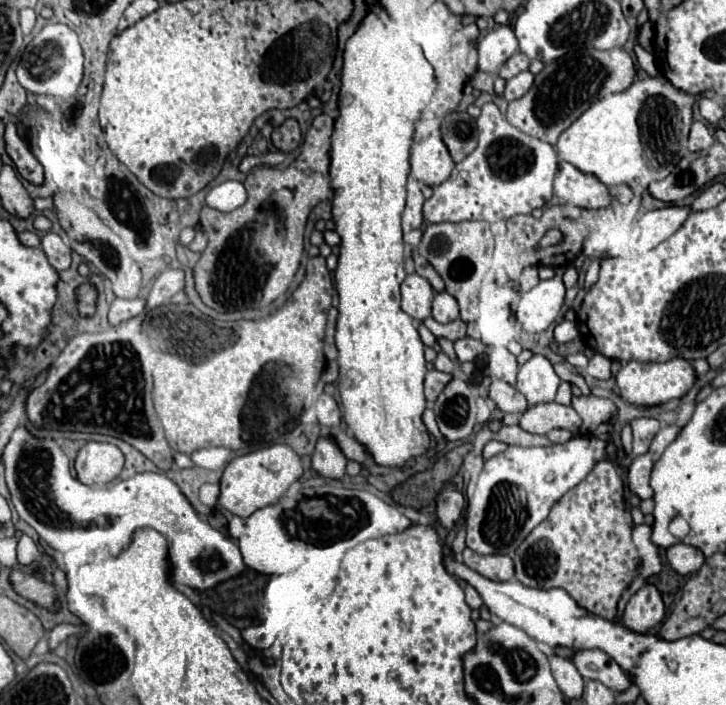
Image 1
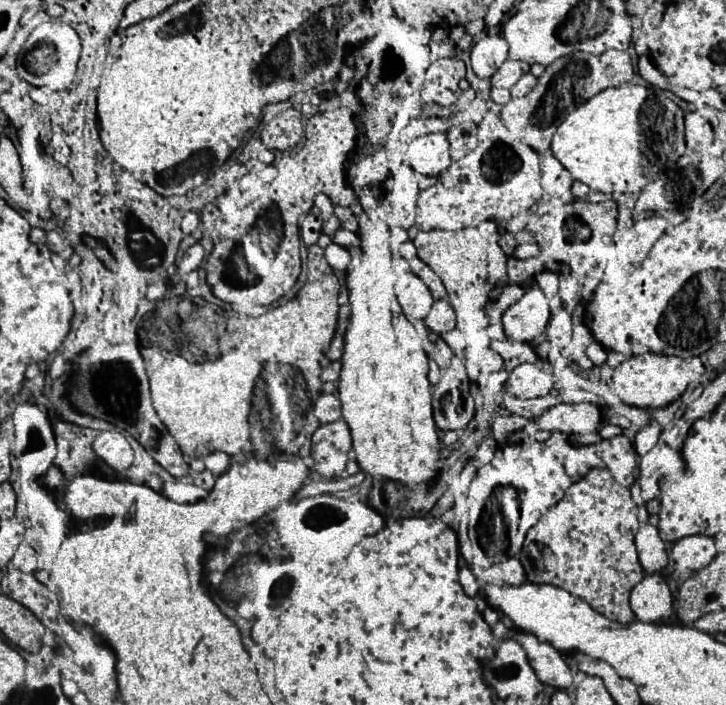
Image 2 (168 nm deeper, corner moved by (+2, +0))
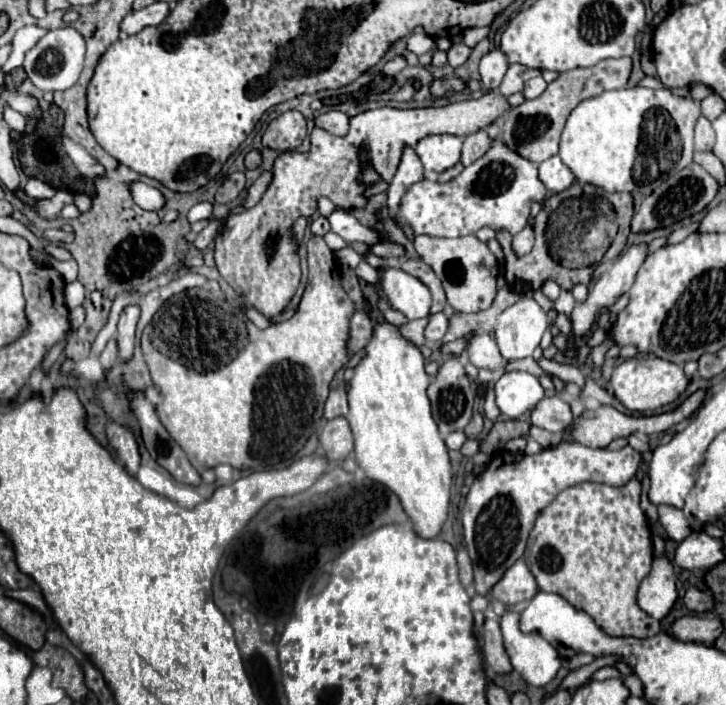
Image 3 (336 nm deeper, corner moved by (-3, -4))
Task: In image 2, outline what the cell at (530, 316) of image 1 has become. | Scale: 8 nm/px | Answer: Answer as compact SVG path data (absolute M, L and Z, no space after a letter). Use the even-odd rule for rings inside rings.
M539 285L527 287L501 317L505 333L515 341L533 341L543 335L551 319L549 297Z

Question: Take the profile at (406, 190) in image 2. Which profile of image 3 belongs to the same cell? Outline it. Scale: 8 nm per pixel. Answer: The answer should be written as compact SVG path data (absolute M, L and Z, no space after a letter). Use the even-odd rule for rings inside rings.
M404 147L398 171L396 171L396 175L394 175L394 179L390 181L390 187L388 187L390 217L396 215L396 203L400 203L400 195L404 195L404 191L420 179L424 179L424 167L422 167L416 151L412 147Z

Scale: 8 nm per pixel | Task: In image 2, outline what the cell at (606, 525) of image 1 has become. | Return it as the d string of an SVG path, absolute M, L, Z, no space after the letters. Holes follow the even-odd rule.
M593 467L583 479L573 483L565 491L565 497L543 515L543 521L539 521L529 531L527 541L531 541L533 545L525 545L517 555L525 571L525 581L551 583L551 585L563 587L575 597L585 599L595 611L599 611L609 619L615 619L621 623L633 621L633 613L629 609L629 593L645 577L645 571L639 565L637 551L633 545L633 535L641 525L635 509L637 507L629 495L629 489L619 485L607 469Z

